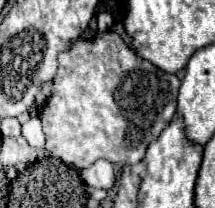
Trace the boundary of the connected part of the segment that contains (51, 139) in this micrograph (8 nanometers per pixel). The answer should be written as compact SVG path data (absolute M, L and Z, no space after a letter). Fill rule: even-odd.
M98 31L92 39L78 39L58 55L58 71L52 79L52 91L40 111L40 121L46 133L46 153L62 159L66 165L84 169L98 159L108 159L118 165L136 165L142 161L146 147L176 115L176 97L180 81L134 55L124 39L114 31Z

